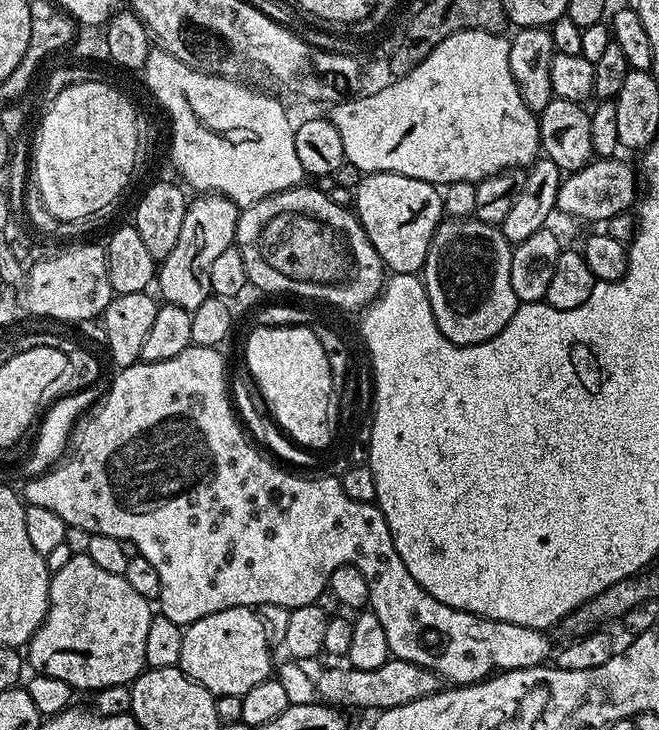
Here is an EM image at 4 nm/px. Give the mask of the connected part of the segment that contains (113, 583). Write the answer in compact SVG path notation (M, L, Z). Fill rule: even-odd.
M73 555L62 570L51 573L48 582L48 609L42 626L30 637L26 645L26 664L33 673L59 678L74 690L95 690L114 686L131 685L145 671L146 633L154 615L153 605L126 578L101 570L88 555Z

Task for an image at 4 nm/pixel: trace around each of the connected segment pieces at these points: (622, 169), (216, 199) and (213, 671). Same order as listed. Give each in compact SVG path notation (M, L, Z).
M593 158L582 170L567 173L561 179L556 207L576 220L612 220L638 200L638 172L621 158Z
M200 194L189 203L186 218L182 218L182 230L178 233L178 246L170 250L165 260L158 264L158 296L163 303L182 306L193 312L212 295L210 269L222 250L233 247L241 209L230 197L219 194Z
M231 608L218 610L218 614L206 614L206 618L198 618L198 622L184 628L182 658L178 667L181 672L187 674L194 682L198 682L215 697L226 694L244 696L246 690L258 686L258 682L267 680L273 675L272 656L273 649L269 648L266 642L266 630L262 628L262 622L255 608Z

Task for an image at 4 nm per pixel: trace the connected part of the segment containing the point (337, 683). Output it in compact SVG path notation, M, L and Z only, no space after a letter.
M389 658L384 665L372 670L343 667L328 668L320 677L315 677L314 692L323 703L383 710L394 706L406 706L406 702L418 702L418 698L426 698L442 688L440 677L426 670L426 666L414 666L414 662L405 660Z

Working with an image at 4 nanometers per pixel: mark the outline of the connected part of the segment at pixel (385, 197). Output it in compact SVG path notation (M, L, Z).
M369 172L356 188L356 208L354 215L364 228L366 238L378 250L380 261L389 273L398 272L419 273L426 262L426 254L430 250L430 242L434 238L440 221L445 219L444 198L441 189L435 184L410 178L406 174L397 172Z

